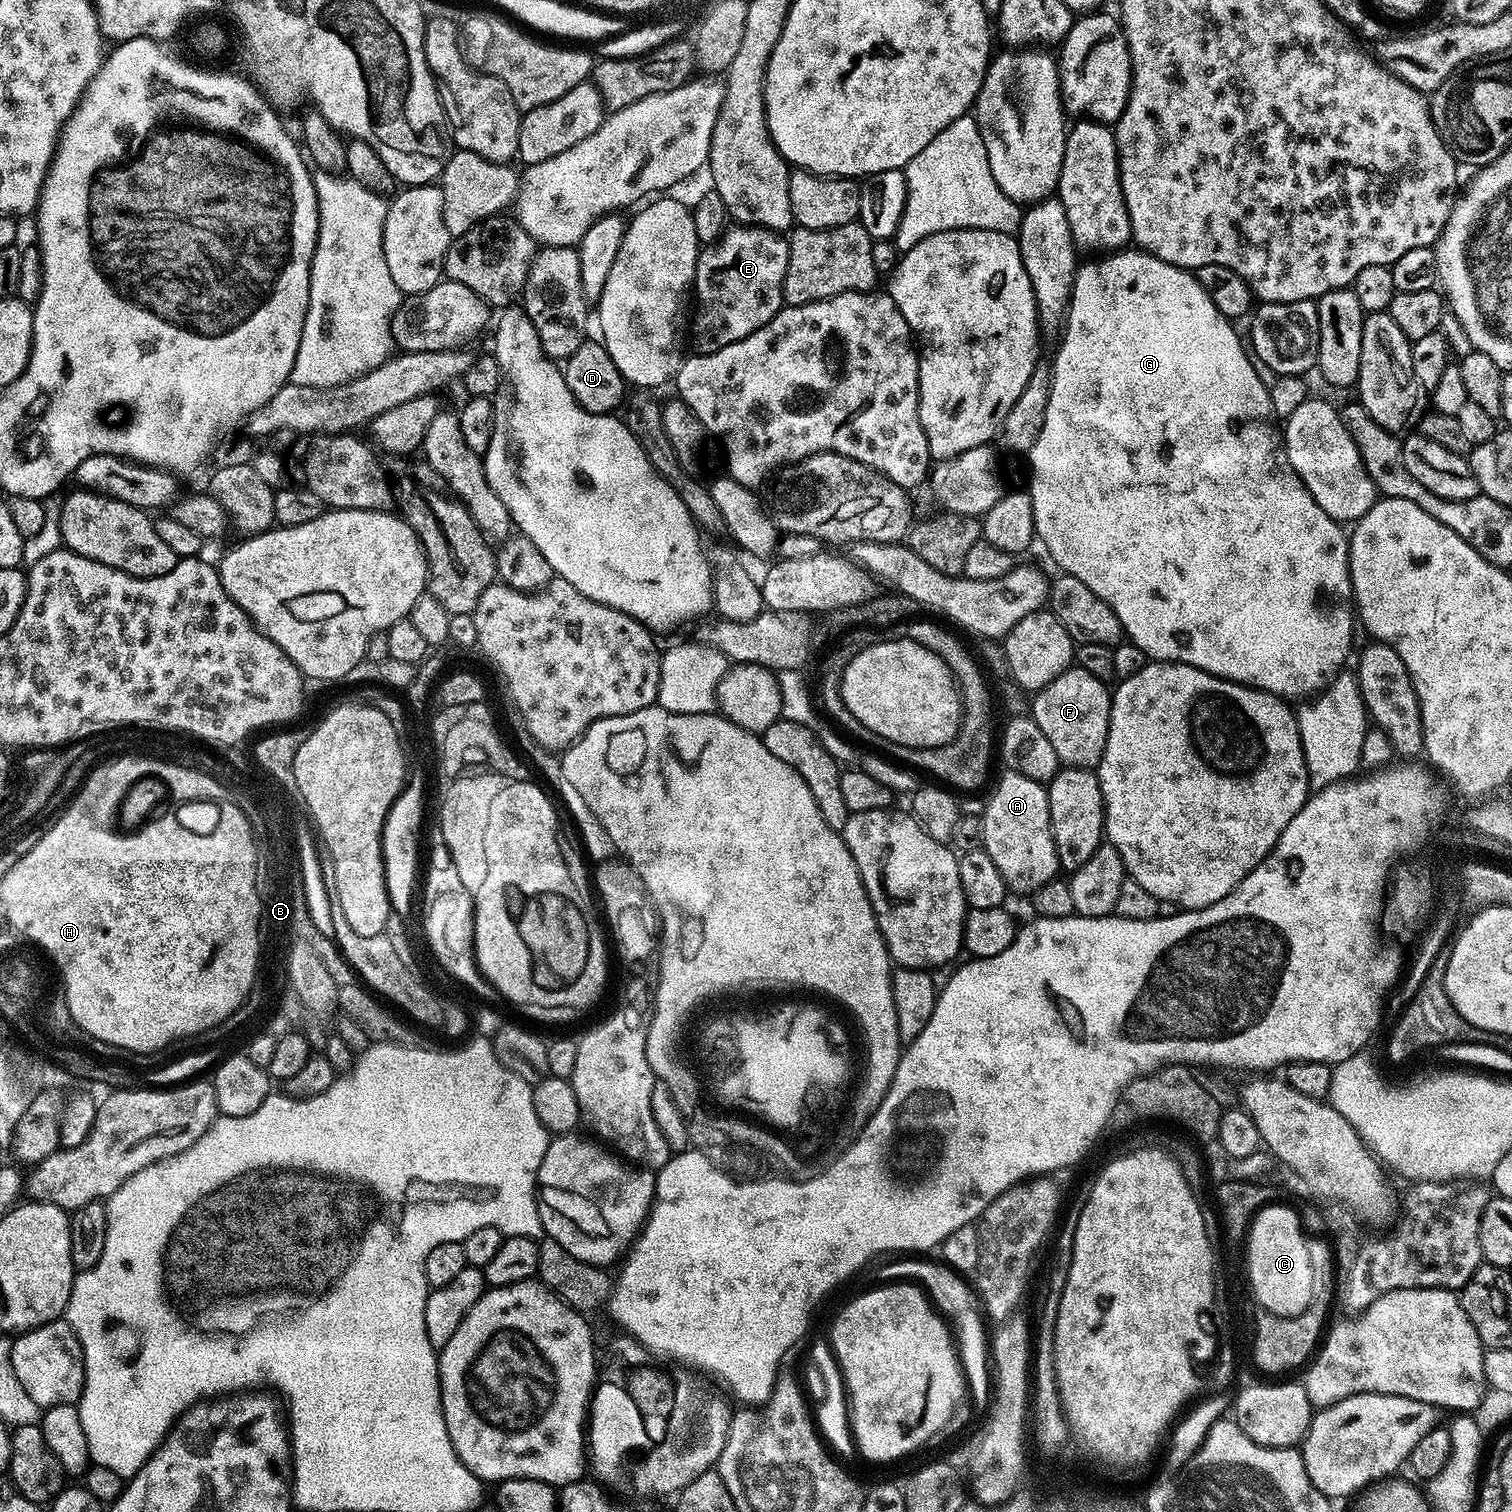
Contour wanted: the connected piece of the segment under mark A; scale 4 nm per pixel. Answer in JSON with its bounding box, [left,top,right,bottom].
[982,771,1061,894]

